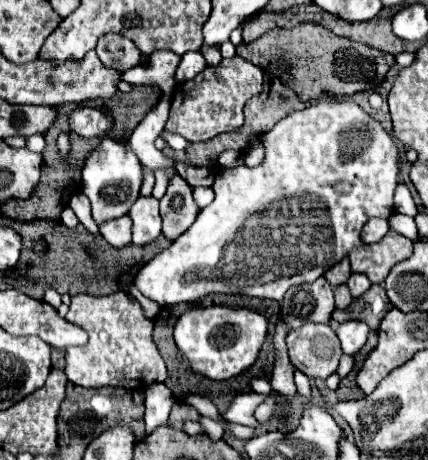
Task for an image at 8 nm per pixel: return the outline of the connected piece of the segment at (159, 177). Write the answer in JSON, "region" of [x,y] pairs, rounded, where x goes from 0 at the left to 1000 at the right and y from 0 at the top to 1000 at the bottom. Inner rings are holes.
{"region":[[[393,365],[388,370],[364,370],[360,374],[362,383],[362,402],[360,402],[360,417],[355,417],[355,426],[364,430],[364,435],[374,435],[379,426],[383,426],[388,417],[388,400],[397,396],[397,387],[402,383],[414,380],[416,376],[407,365]]]}

